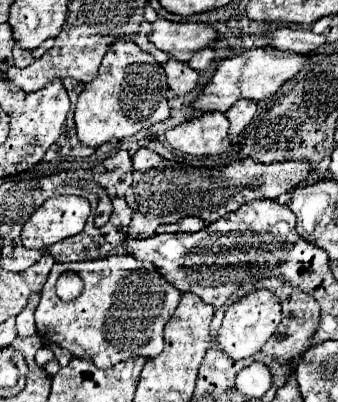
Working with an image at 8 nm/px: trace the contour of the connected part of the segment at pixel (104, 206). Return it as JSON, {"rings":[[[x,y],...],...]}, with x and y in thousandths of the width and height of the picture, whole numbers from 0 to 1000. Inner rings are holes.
{"rings":[[[278,463],[272,473],[290,483],[290,517],[284,517],[284,532],[278,532],[278,557],[284,557],[284,567],[296,567],[296,562],[308,562],[320,552],[325,527],[331,527],[331,507],[325,507],[325,493],[308,478],[308,468]]]}

